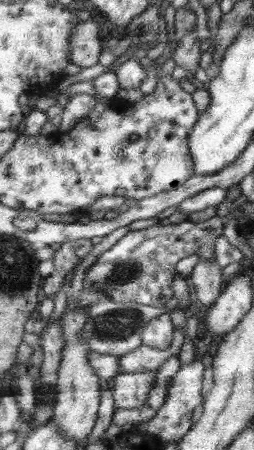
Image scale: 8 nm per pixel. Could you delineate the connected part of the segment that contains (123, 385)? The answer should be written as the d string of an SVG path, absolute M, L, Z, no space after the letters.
M142 370L136 373L122 373L114 377L112 394L116 408L135 409L145 406L156 370Z

